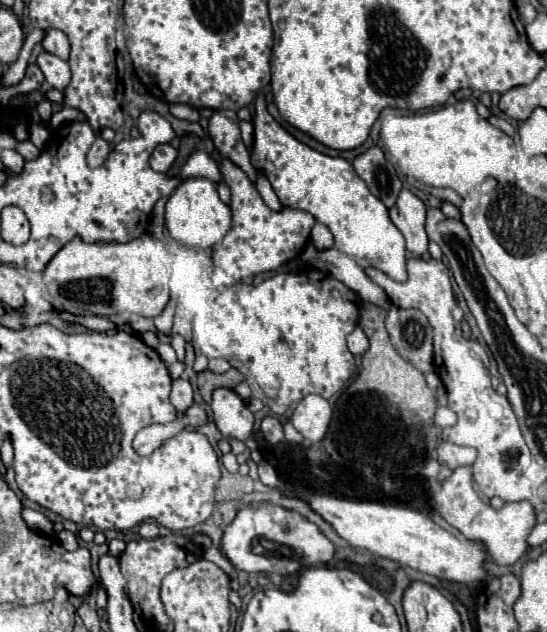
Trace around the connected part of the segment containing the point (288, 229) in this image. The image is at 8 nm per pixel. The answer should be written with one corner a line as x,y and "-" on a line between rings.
221,159
221,175
223,183
227,183
231,191
231,211
233,223
229,233
215,245
213,249
213,285
233,285
239,279
253,277
263,271
273,271
281,263
293,259
303,245
309,241
309,231
315,223
315,217
307,211
283,207
283,211
271,211
255,185
247,179
247,175
235,167
229,159

